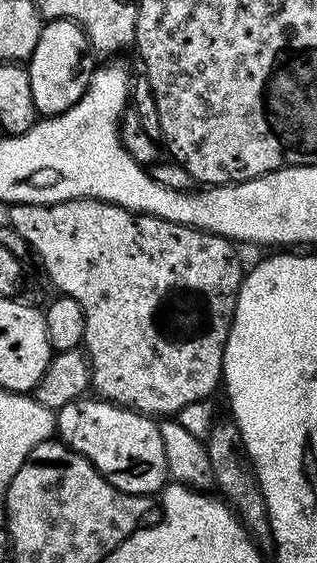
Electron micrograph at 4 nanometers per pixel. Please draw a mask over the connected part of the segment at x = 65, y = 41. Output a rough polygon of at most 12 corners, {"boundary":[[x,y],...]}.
{"boundary":[[77,23],[42,26],[27,61],[38,114],[65,112],[95,63]]}

